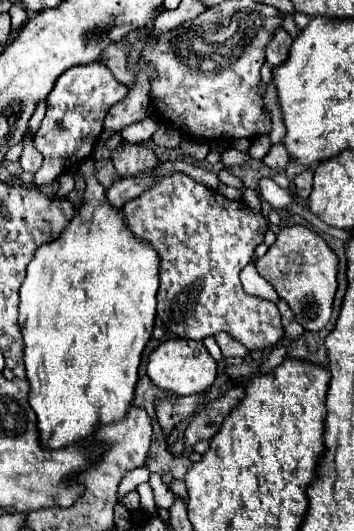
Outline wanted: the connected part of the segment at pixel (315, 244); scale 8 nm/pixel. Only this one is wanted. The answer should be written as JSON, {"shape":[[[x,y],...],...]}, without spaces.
{"shape":[[[302,225],[284,227],[278,233],[276,243],[266,251],[264,257],[256,261],[256,267],[258,273],[274,287],[278,297],[290,305],[306,331],[320,331],[326,327],[332,317],[332,301],[338,287],[338,257],[318,233]]]}

